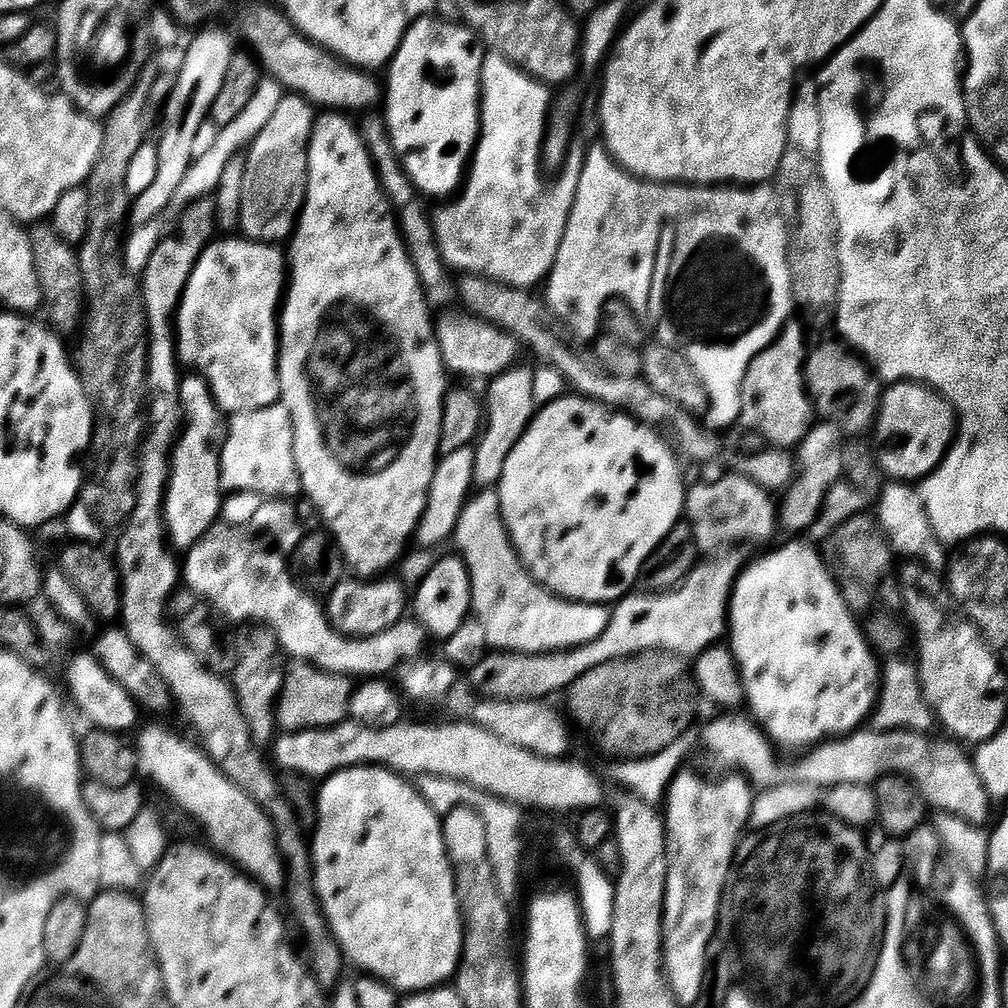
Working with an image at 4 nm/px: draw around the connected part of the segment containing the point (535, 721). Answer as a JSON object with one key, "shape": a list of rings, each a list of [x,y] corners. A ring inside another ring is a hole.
{"shape":[[[480,698],[477,699],[477,704],[472,708],[472,716],[470,716],[471,723],[477,724],[478,726],[485,728],[490,732],[490,734],[496,734],[498,738],[503,738],[505,742],[510,742],[514,746],[522,746],[526,750],[530,750],[531,752],[536,752],[540,756],[550,756],[553,758],[564,758],[569,755],[568,752],[568,724],[569,721],[559,716],[558,713],[555,712],[554,709],[551,708],[551,703],[542,701],[542,700],[523,700],[522,702],[510,702],[509,700],[498,700],[495,698]]]}

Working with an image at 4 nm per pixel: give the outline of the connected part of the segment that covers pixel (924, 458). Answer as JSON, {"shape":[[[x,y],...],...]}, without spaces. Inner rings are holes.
{"shape":[[[911,382],[885,387],[874,425],[874,451],[881,473],[896,482],[923,480],[942,463],[957,431],[956,408],[933,388]]]}

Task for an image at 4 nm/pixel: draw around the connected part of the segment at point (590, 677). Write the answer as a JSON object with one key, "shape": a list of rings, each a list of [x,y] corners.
{"shape":[[[641,652],[639,656],[627,656],[614,662],[602,662],[594,670],[586,670],[578,682],[568,687],[566,699],[572,711],[571,719],[581,724],[596,739],[596,744],[608,756],[617,756],[617,761],[644,760],[648,756],[666,750],[689,731],[696,716],[698,689],[694,672],[683,659],[671,652]]]}

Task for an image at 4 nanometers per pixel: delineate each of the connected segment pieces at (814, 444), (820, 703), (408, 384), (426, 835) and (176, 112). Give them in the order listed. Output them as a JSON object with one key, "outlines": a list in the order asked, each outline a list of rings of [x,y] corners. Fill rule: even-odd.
{"outlines":[[[[831,422],[817,423],[806,434],[806,438],[794,452],[798,475],[783,489],[784,501],[781,499],[778,504],[778,524],[781,529],[789,528],[792,534],[800,534],[803,533],[800,532],[803,528],[819,521],[820,511],[827,501],[829,490],[837,487],[844,474],[845,443],[841,429]]],[[[792,538],[789,544],[760,556],[756,561],[749,563],[736,579],[736,585],[732,588],[732,599],[728,602],[728,627],[726,629],[727,639],[732,639],[730,651],[736,667],[740,674],[740,682],[744,685],[744,698],[746,708],[749,708],[751,719],[755,721],[761,732],[772,741],[777,749],[800,748],[799,750],[811,750],[818,744],[825,743],[833,738],[849,735],[861,727],[860,724],[871,717],[876,701],[880,694],[880,677],[882,675],[881,665],[878,663],[877,653],[868,638],[865,636],[861,623],[855,620],[853,609],[850,607],[845,593],[840,592],[834,577],[828,573],[828,568],[820,558],[819,552],[812,544],[800,540],[804,538]]],[[[324,114],[317,119],[316,125],[312,127],[312,137],[308,143],[308,189],[304,199],[304,208],[300,211],[300,219],[296,221],[296,231],[290,237],[290,243],[286,248],[286,268],[287,284],[282,307],[278,313],[278,339],[280,342],[280,361],[278,362],[278,374],[280,375],[280,395],[283,407],[286,409],[288,417],[292,419],[292,429],[294,430],[294,462],[300,475],[300,487],[303,495],[316,507],[320,513],[323,527],[330,533],[335,547],[344,555],[344,560],[353,568],[355,575],[360,578],[380,578],[385,575],[387,568],[392,568],[400,560],[400,555],[408,548],[408,540],[415,537],[416,527],[420,525],[420,519],[426,508],[428,495],[430,494],[430,482],[434,482],[434,470],[441,457],[440,455],[440,435],[442,434],[442,414],[444,413],[444,397],[450,391],[449,377],[446,375],[444,359],[440,353],[440,347],[436,341],[436,325],[434,316],[431,316],[430,305],[424,288],[420,284],[418,274],[414,270],[412,260],[408,257],[408,251],[404,249],[404,237],[400,234],[400,225],[396,218],[396,213],[388,202],[388,196],[382,190],[379,178],[376,177],[376,168],[372,164],[370,154],[366,150],[366,142],[360,136],[359,127],[355,123],[351,124],[349,117],[344,114]]],[[[359,764],[356,768],[335,772],[319,785],[314,831],[311,883],[314,885],[314,895],[328,919],[332,936],[344,951],[345,961],[349,965],[357,964],[361,973],[376,977],[400,994],[429,992],[432,988],[447,985],[460,970],[460,956],[464,953],[464,918],[460,915],[460,899],[456,893],[456,870],[448,857],[448,847],[444,841],[444,825],[438,813],[424,801],[415,783],[399,772],[381,768],[379,764]]],[[[205,27],[192,41],[187,41],[188,49],[184,52],[184,61],[180,64],[180,73],[174,76],[172,92],[164,106],[162,127],[158,133],[158,174],[154,183],[142,194],[134,197],[130,204],[130,220],[133,225],[146,224],[164,215],[166,206],[170,206],[170,198],[174,198],[186,170],[190,170],[197,155],[196,139],[209,123],[214,106],[214,98],[222,90],[222,82],[226,82],[226,74],[230,71],[230,62],[236,55],[237,45],[232,45],[232,36],[220,28]]]]}

